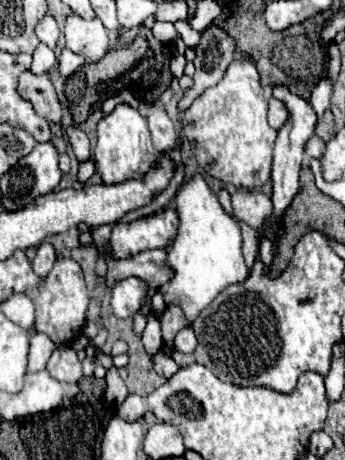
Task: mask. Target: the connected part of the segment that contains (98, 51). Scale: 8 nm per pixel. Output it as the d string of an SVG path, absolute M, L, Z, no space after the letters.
M70 16L64 26L66 48L72 52L80 52L84 60L96 62L102 60L104 54L110 50L106 28L100 20L84 20L80 16Z

